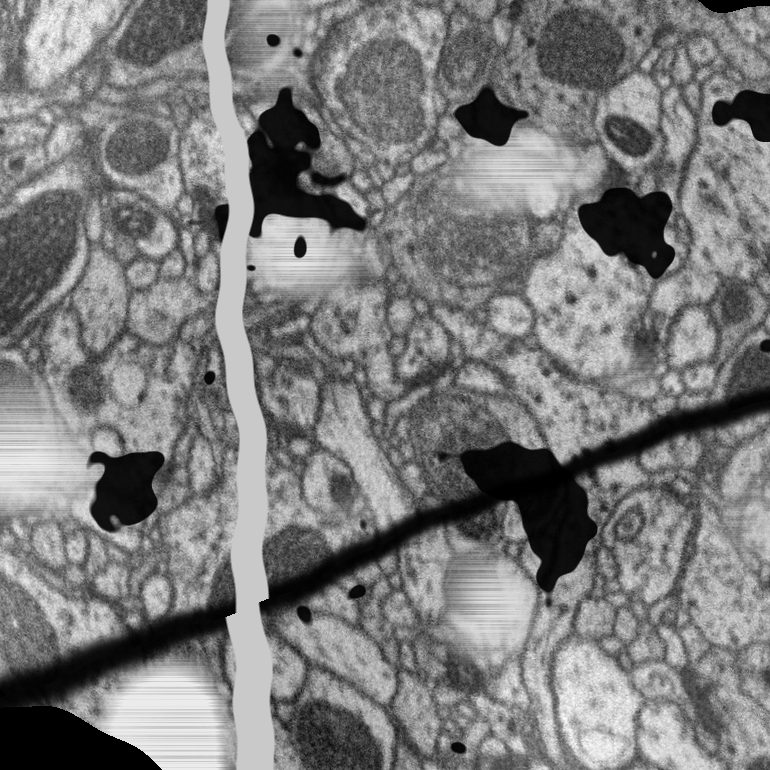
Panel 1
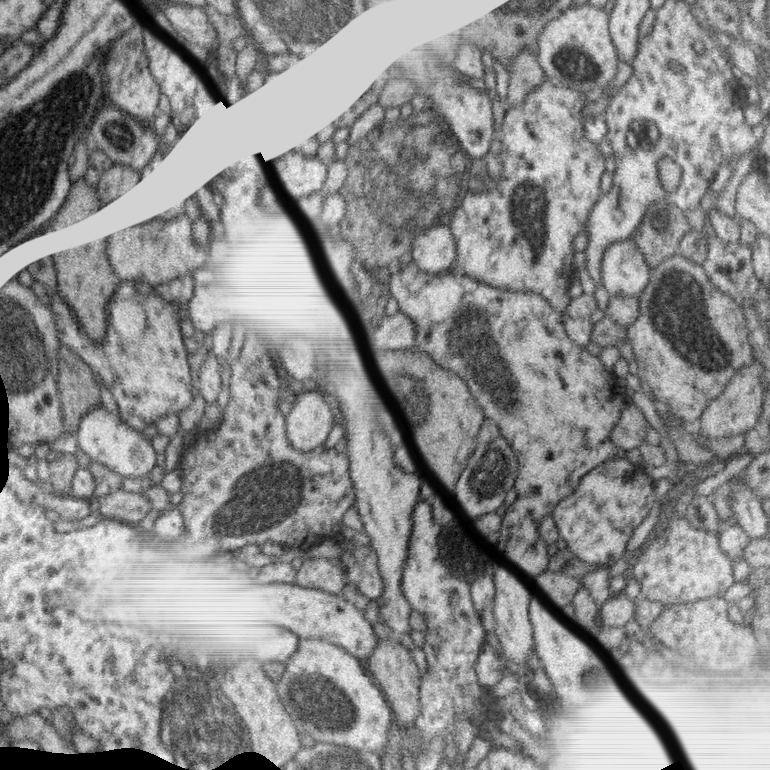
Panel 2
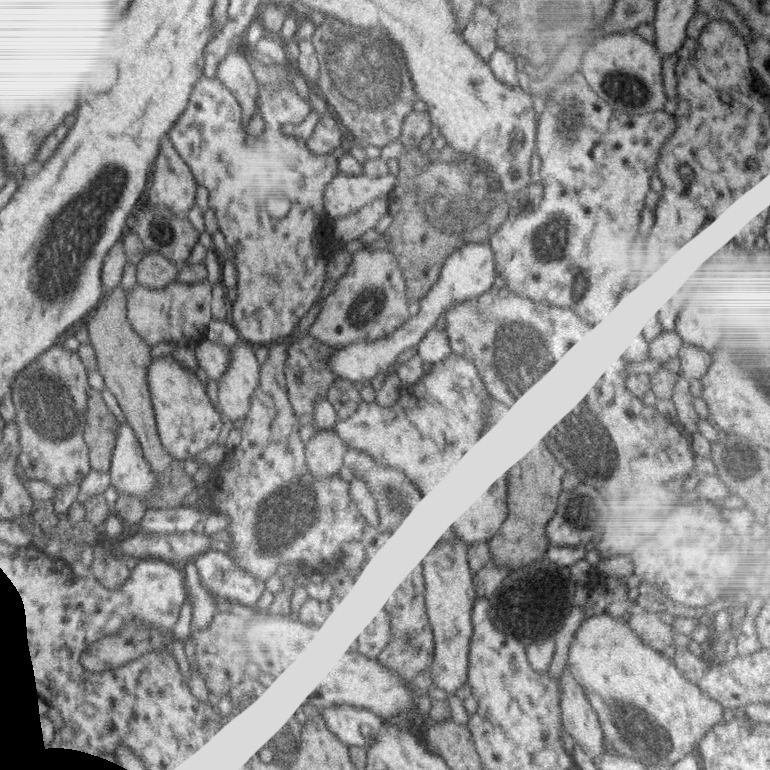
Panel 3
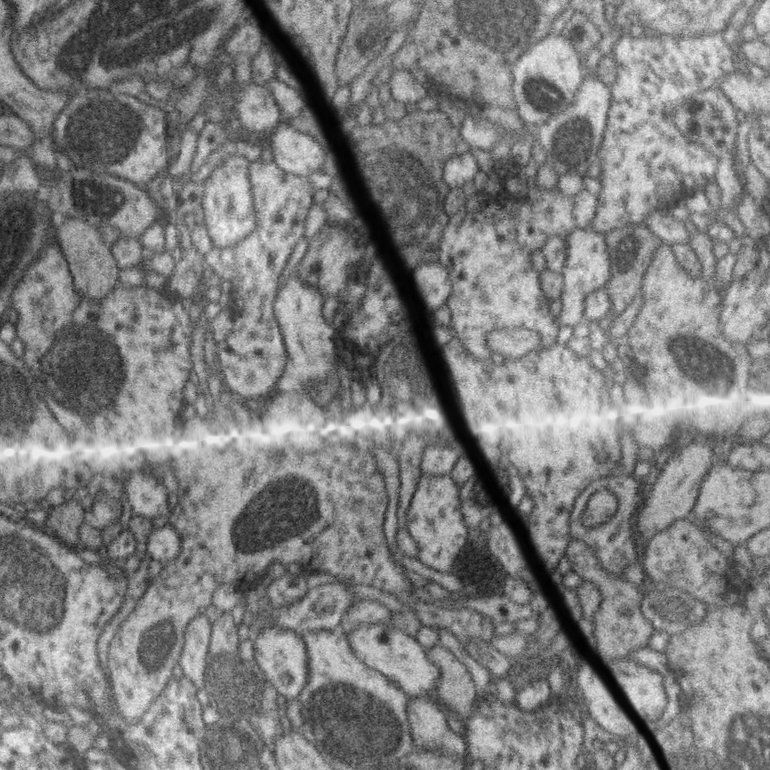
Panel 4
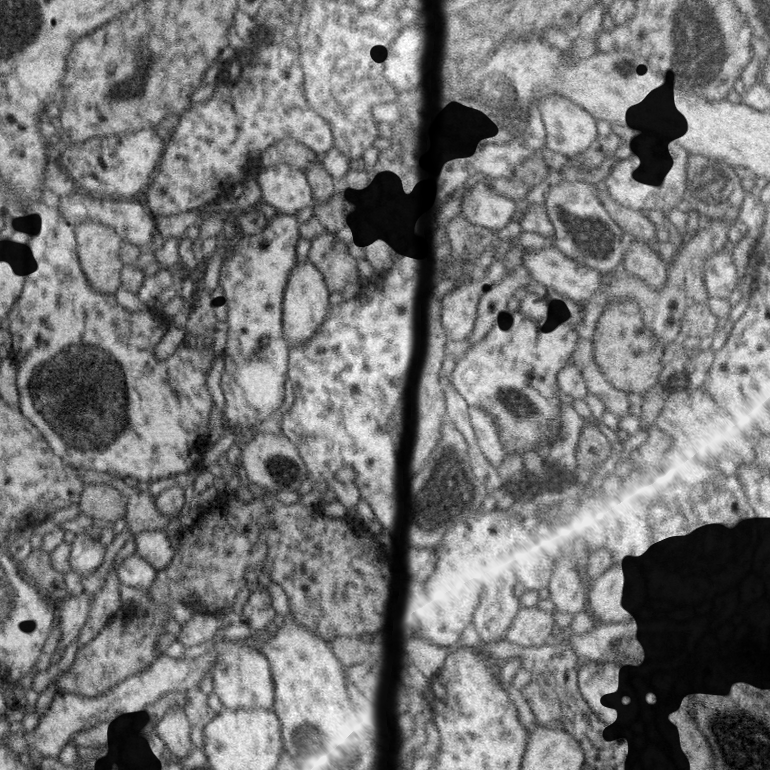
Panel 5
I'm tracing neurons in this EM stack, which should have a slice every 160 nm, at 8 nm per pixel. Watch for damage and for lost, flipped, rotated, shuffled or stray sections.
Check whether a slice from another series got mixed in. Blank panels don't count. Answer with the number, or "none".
none

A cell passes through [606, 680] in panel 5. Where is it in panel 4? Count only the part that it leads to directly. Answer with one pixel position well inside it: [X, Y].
[639, 691]

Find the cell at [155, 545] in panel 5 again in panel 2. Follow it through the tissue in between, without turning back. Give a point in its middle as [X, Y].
[110, 440]

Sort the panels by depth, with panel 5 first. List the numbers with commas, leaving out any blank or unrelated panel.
5, 4, 1, 2, 3

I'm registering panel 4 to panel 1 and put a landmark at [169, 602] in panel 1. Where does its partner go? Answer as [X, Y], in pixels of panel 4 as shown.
[186, 550]

